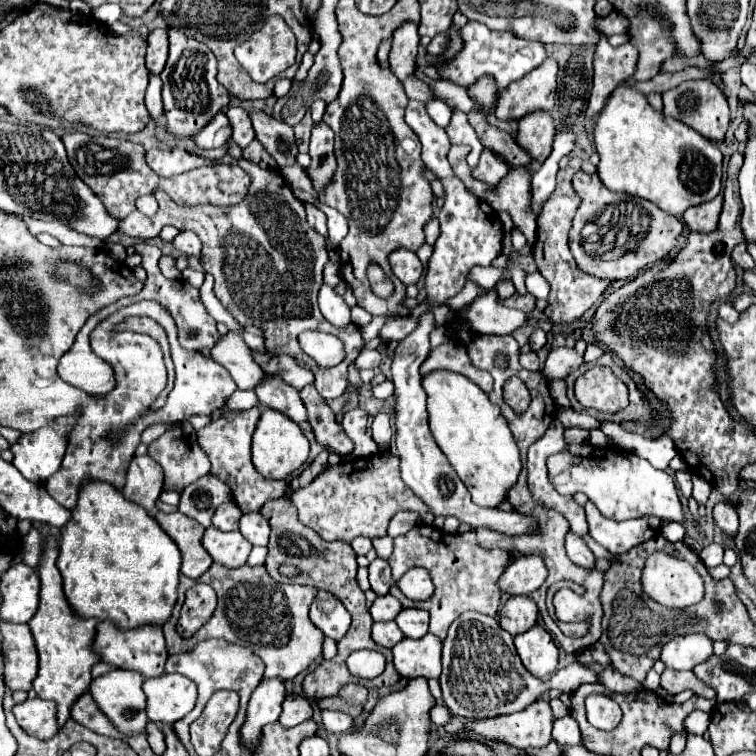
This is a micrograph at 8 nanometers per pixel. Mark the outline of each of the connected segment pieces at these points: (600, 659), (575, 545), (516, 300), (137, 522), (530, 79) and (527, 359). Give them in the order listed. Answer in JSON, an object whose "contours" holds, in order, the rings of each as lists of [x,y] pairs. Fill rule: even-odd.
{"contours":[[[[600,641],[594,643],[594,647],[590,647],[590,651],[592,651],[592,657],[594,657],[594,661],[598,665],[602,665],[602,667],[610,667],[612,665],[610,657],[608,657],[608,653],[606,653],[606,649],[604,649],[604,645]]],[[[568,533],[568,537],[566,537],[566,549],[568,549],[568,557],[570,557],[572,563],[576,563],[578,567],[594,569],[596,557],[594,557],[594,553],[588,549],[588,545],[584,543],[582,537],[576,537],[574,533]]],[[[514,293],[510,299],[500,301],[500,303],[509,308],[517,307],[525,310],[525,313],[530,313],[535,309],[535,297],[532,297],[532,295],[518,295],[518,293]]],[[[142,455],[130,463],[122,493],[102,481],[92,481],[82,487],[78,505],[72,511],[72,519],[62,531],[60,555],[56,561],[56,567],[64,583],[64,595],[78,619],[110,621],[122,631],[138,629],[144,625],[162,627],[170,619],[178,599],[176,589],[180,575],[180,551],[176,543],[162,531],[156,519],[150,517],[148,513],[154,509],[162,493],[162,485],[164,485],[162,467],[148,455]]],[[[546,59],[538,71],[530,71],[530,75],[510,83],[510,87],[498,97],[496,117],[500,121],[512,121],[534,111],[552,111],[556,73],[556,61]]],[[[534,351],[522,353],[522,355],[520,355],[520,363],[522,363],[522,367],[526,367],[526,369],[530,369],[530,371],[538,371],[538,369],[540,369],[540,359],[538,359],[538,355],[536,355]]]]}

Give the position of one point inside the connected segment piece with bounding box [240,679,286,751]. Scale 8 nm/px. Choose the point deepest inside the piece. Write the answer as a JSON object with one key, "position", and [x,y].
{"position":[266,703]}

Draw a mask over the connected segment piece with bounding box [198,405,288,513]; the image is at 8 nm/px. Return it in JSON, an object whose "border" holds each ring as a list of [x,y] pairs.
{"border":[[[256,405],[246,411],[232,411],[226,417],[212,421],[210,425],[206,425],[204,429],[198,431],[198,443],[208,453],[210,463],[212,463],[210,473],[214,477],[222,479],[232,489],[232,499],[244,513],[260,511],[260,507],[266,501],[282,497],[288,489],[286,481],[266,479],[254,469],[254,463],[250,459],[250,443],[252,443],[252,435],[254,435],[258,419],[260,419],[260,407]]]}

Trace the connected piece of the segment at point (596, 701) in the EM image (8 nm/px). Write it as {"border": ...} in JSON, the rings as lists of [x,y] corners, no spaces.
{"border":[[[590,694],[585,700],[585,708],[589,723],[598,729],[611,731],[620,723],[620,707],[609,695]]]}

